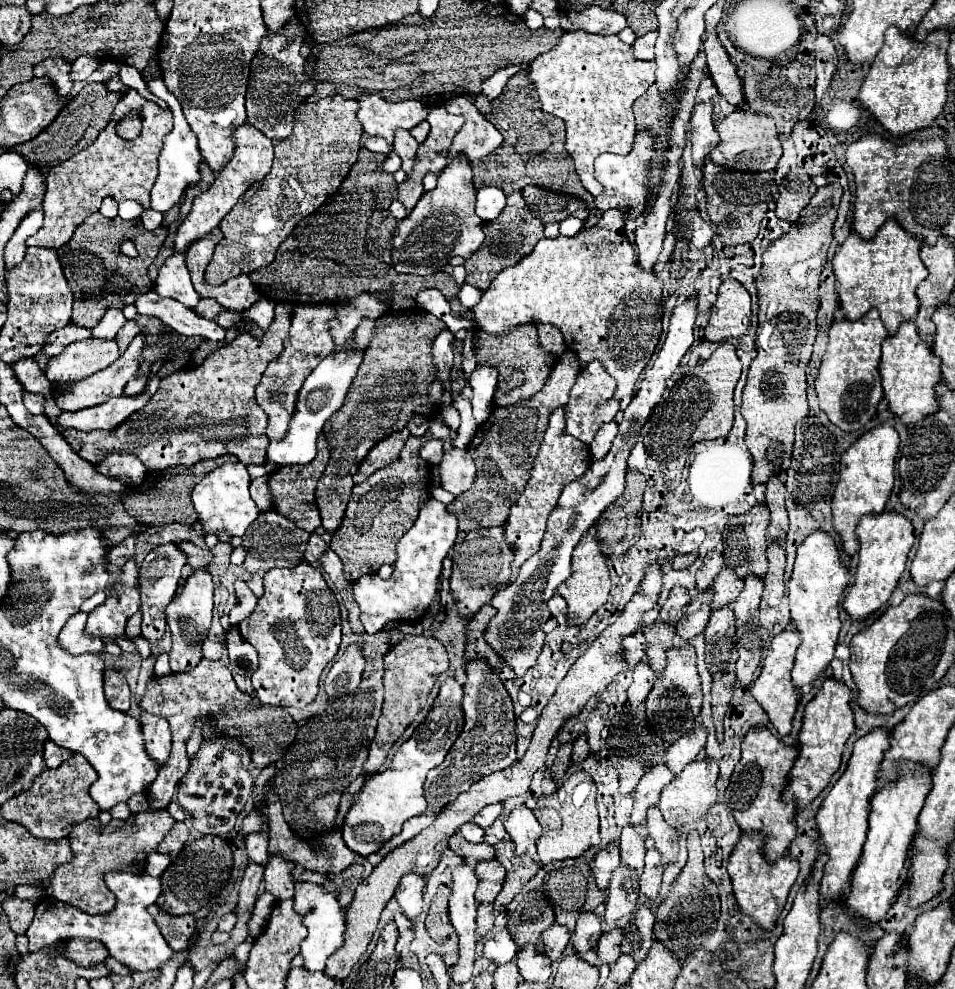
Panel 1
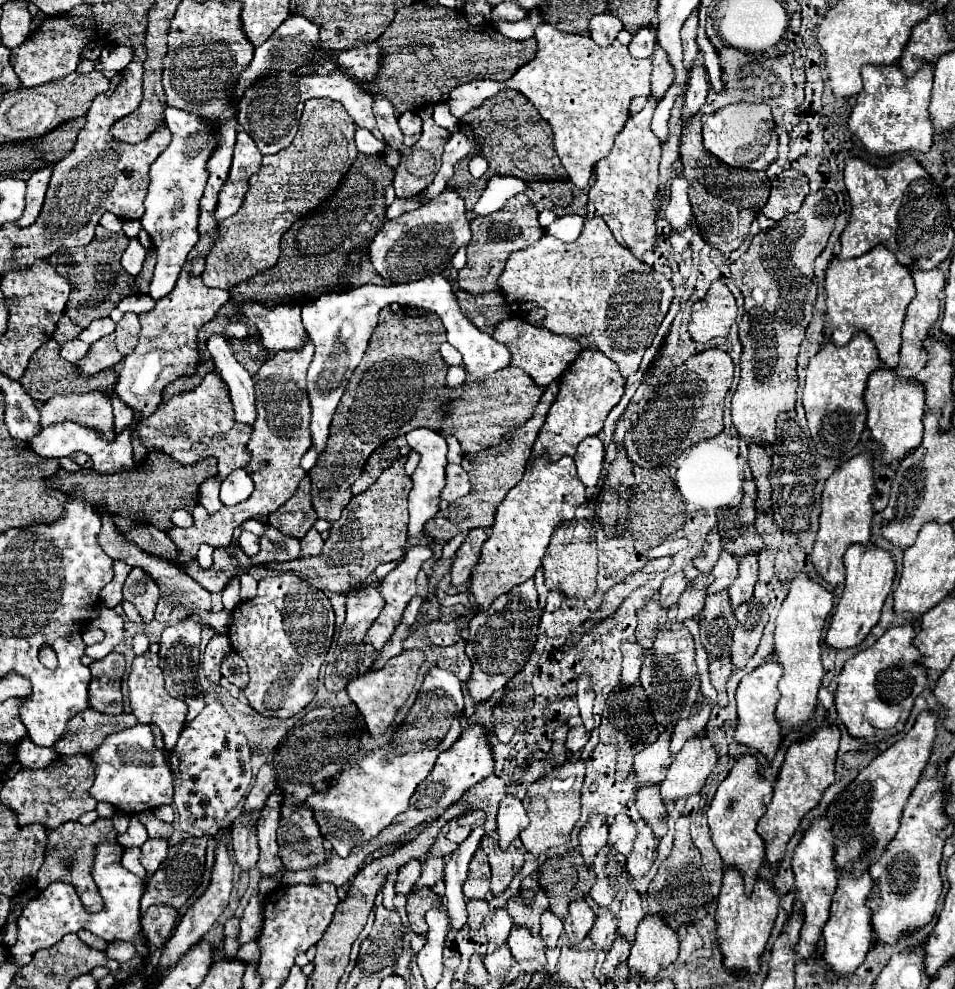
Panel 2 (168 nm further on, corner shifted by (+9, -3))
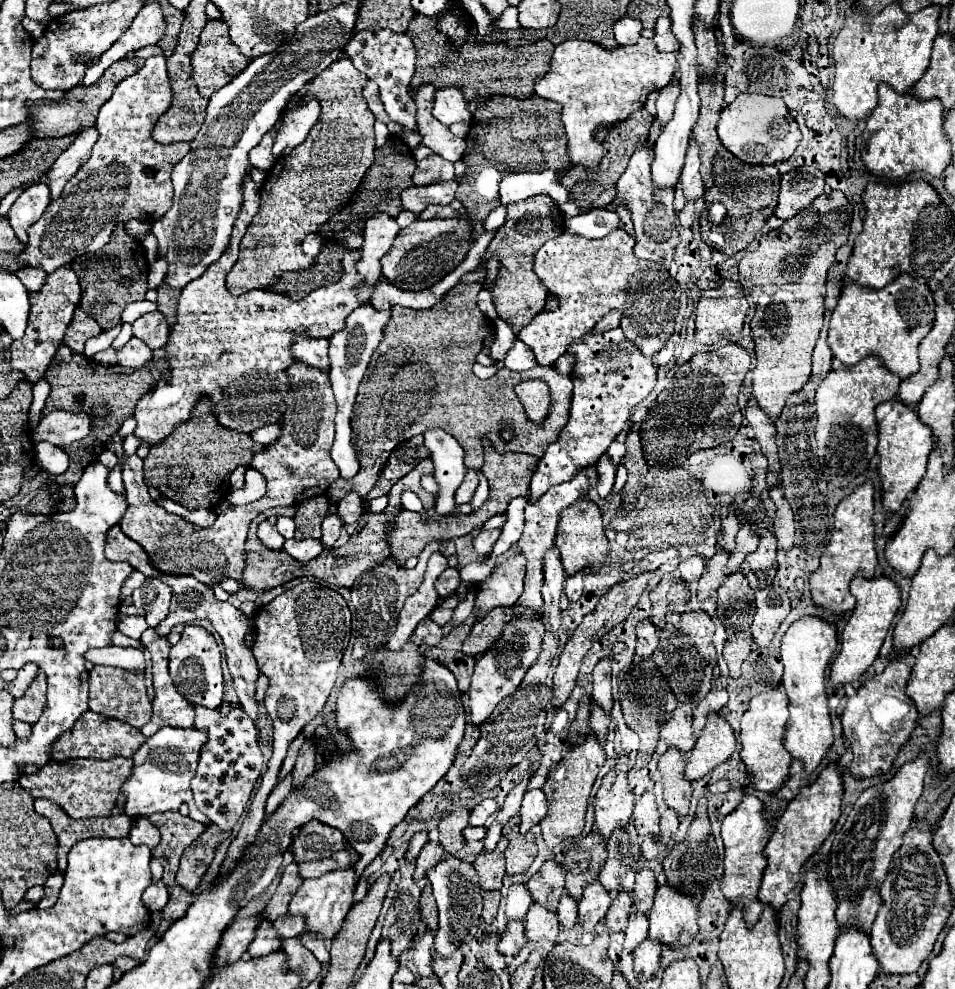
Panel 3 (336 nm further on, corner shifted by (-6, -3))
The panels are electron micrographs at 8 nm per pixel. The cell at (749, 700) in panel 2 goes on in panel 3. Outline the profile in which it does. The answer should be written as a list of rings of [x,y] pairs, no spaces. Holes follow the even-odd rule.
[[[780,685],[774,687],[772,691],[756,695],[750,701],[748,711],[740,719],[740,727],[742,727],[742,733],[740,733],[740,743],[742,743],[740,759],[746,765],[746,773],[748,773],[750,783],[758,791],[774,793],[784,785],[784,781],[788,777],[792,757],[788,755],[788,751],[784,751],[786,719],[788,719],[786,695],[784,695],[784,689]]]

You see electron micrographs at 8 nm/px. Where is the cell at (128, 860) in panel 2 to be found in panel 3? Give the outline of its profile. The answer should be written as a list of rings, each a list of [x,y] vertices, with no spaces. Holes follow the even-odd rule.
[[[162,881],[158,883],[152,883],[146,891],[144,891],[144,905],[150,909],[150,911],[160,911],[164,909],[168,901],[168,891],[166,891],[166,885]]]

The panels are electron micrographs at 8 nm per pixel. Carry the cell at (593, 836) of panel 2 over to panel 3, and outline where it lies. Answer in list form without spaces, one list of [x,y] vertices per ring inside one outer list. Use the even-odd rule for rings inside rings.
[[[622,755],[612,767],[594,797],[596,825],[604,839],[614,831],[616,823],[628,823],[634,809],[634,793],[628,787],[628,755]]]

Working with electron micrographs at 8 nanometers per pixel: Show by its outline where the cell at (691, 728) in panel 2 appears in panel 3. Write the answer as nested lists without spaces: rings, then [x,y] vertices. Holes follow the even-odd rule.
[[[714,677],[712,679],[712,689],[710,693],[698,703],[696,711],[694,711],[694,729],[700,731],[706,723],[706,717],[710,711],[720,711],[728,701],[728,693],[726,693],[726,679],[724,677]]]

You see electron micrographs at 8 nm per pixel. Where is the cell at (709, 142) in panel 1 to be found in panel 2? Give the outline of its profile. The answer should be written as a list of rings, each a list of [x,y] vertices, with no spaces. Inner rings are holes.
[[[695,65],[689,77],[689,89],[685,95],[685,107],[683,107],[683,121],[691,121],[695,115],[699,115],[701,105],[705,103],[709,91],[709,81],[707,81],[707,71],[703,65]]]

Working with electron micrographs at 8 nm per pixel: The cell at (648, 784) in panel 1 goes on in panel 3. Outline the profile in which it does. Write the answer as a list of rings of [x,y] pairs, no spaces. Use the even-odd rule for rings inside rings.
[[[682,703],[662,725],[662,737],[666,739],[666,743],[680,747],[684,755],[688,755],[696,743],[696,735],[692,731],[692,711],[694,703]]]

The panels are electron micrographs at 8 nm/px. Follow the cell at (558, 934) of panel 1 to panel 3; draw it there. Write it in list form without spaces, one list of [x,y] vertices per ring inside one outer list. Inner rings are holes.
[[[568,891],[562,893],[560,897],[560,905],[558,905],[558,919],[560,919],[560,925],[572,925],[576,923],[578,919],[578,903],[574,903],[574,899],[568,895]]]

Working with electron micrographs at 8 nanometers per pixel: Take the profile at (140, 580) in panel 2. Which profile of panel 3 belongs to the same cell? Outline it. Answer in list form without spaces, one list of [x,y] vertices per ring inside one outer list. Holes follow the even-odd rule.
[[[146,579],[132,593],[132,601],[136,607],[146,611],[146,621],[150,627],[160,625],[160,621],[168,615],[168,605],[172,599],[172,587],[160,579]]]

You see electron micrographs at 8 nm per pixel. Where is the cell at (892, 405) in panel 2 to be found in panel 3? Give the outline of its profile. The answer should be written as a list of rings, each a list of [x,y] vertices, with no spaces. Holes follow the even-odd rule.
[[[898,399],[882,403],[876,407],[876,419],[878,419],[878,473],[882,483],[882,505],[886,511],[896,513],[904,499],[914,491],[920,483],[920,479],[926,475],[926,463],[928,455],[934,449],[932,431],[928,425],[924,425],[916,411],[900,403]]]

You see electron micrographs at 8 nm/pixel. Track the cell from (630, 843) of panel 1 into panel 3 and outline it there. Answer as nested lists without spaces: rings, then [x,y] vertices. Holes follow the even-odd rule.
[[[642,795],[642,797],[636,801],[632,819],[634,819],[634,825],[636,825],[636,829],[638,829],[640,835],[648,835],[648,833],[660,831],[660,829],[658,829],[660,813],[658,813],[658,809],[656,809],[656,799],[654,799],[654,795]]]

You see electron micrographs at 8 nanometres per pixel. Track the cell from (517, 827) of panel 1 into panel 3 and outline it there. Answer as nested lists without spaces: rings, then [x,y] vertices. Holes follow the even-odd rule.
[[[528,789],[522,801],[520,809],[520,831],[530,831],[534,825],[538,825],[546,815],[546,795],[542,789]]]

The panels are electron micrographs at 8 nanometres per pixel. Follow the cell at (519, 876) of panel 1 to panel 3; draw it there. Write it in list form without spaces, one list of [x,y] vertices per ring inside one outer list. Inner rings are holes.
[[[514,815],[504,825],[504,837],[510,839],[510,845],[506,849],[506,873],[508,875],[520,875],[524,873],[532,861],[536,859],[536,837],[534,833],[520,833],[518,829],[520,817]]]

